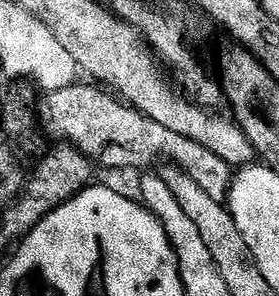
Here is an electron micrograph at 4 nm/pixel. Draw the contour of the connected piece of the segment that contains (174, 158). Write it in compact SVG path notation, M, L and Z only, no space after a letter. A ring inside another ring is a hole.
M75 84L51 90L41 99L40 126L51 139L70 143L99 167L124 168L127 172L153 167L150 166L153 162L163 158L163 163L176 166L192 176L192 180L196 180L196 184L200 184L200 188L204 188L212 200L221 203L227 201L232 167L220 160L216 152L208 152L204 144L196 144L196 140L188 140L180 136L180 132L171 132L156 124L156 120L144 116L113 93L94 84L86 85L90 86Z

